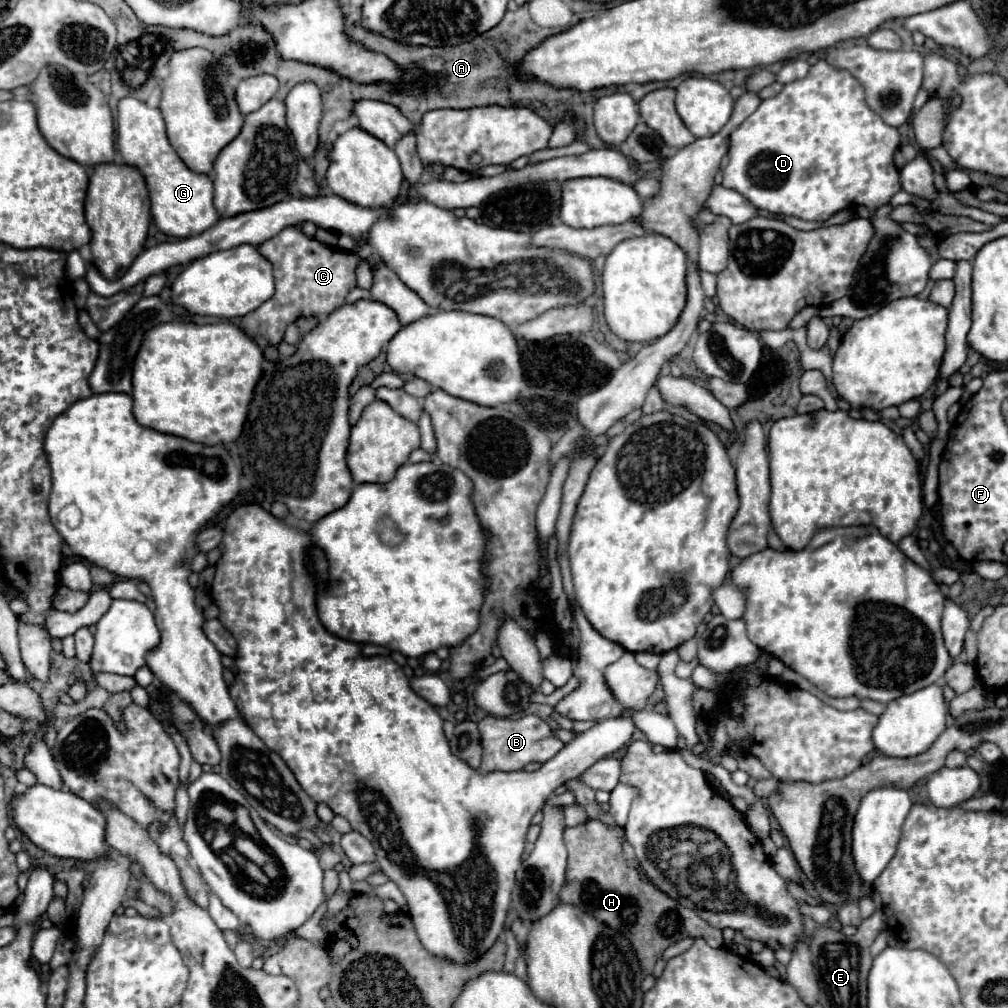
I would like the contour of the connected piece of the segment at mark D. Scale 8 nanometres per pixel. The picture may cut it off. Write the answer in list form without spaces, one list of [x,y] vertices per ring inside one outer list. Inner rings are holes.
[[[818,61],[802,81],[784,85],[776,97],[766,99],[730,135],[730,161],[724,169],[722,185],[742,193],[758,209],[794,215],[806,221],[826,221],[850,205],[864,205],[868,209],[882,207],[902,189],[894,165],[898,145],[898,129],[882,123],[882,119],[866,107],[862,85],[848,71],[838,71],[826,61]]]

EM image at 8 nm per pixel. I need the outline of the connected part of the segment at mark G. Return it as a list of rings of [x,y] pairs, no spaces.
[[[124,97],[118,103],[118,153],[124,165],[142,173],[150,193],[150,213],[156,227],[170,237],[186,239],[210,229],[220,217],[214,211],[214,187],[208,175],[190,171],[168,143],[164,117],[160,109],[148,107],[144,101]]]

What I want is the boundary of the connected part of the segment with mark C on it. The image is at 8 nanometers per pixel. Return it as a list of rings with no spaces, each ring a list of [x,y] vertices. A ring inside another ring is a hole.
[[[286,227],[276,237],[258,245],[260,253],[272,263],[276,293],[262,303],[256,311],[242,317],[246,335],[262,335],[272,345],[278,345],[284,337],[286,327],[298,315],[328,315],[344,305],[346,295],[356,287],[354,269],[360,261],[358,255],[326,247],[316,239],[308,239],[300,227]]]

